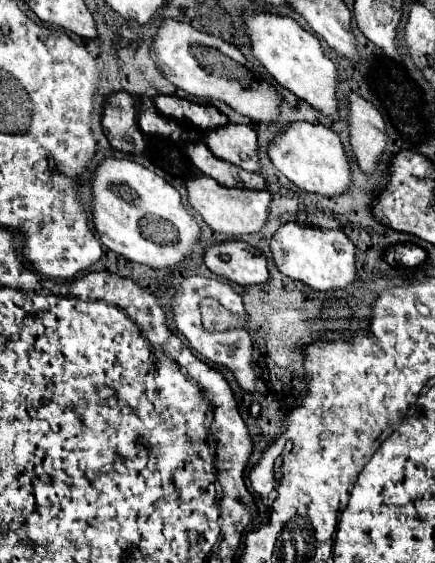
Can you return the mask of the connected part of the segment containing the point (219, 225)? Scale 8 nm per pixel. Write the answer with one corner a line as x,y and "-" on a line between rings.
193,175
191,179
187,179
185,189
187,189
189,205
203,217
203,221
213,231
227,233
227,235
255,233
255,231
261,231
261,227
267,221
267,209
271,201
269,191
253,191
253,189
239,189
239,187
227,189
207,175

